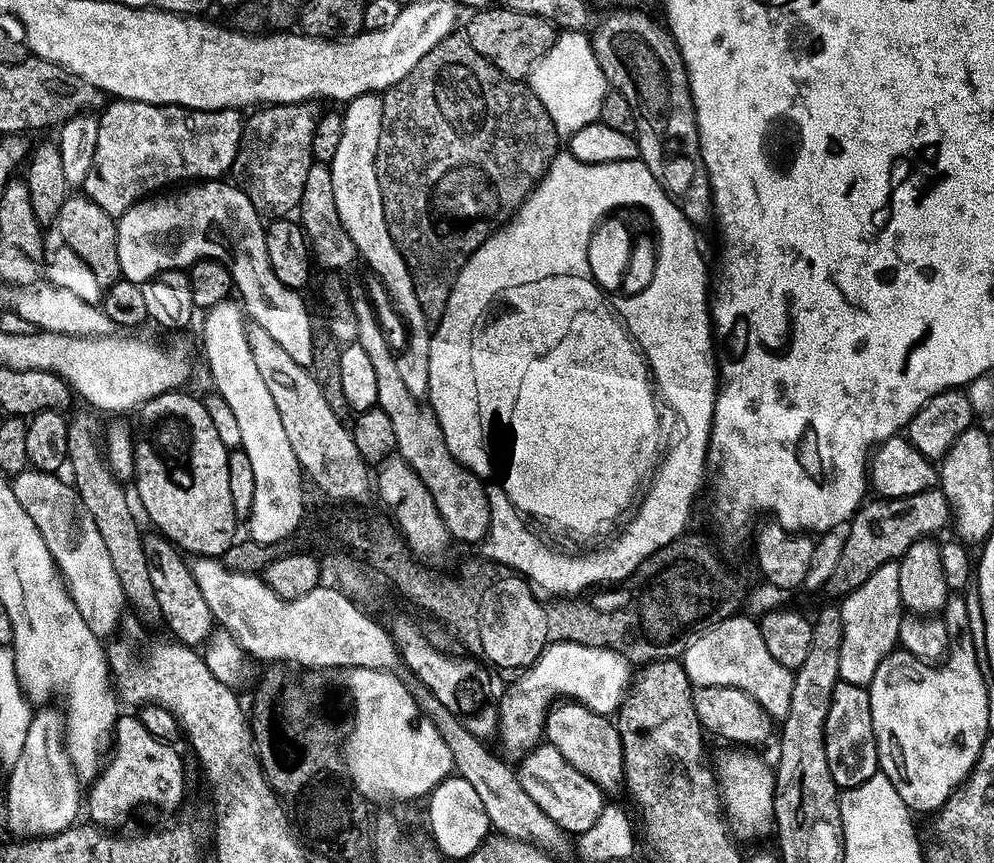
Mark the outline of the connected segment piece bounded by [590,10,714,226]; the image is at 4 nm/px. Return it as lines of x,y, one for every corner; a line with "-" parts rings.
612,10
606,16
608,17
600,25
595,25
596,33
591,33
592,52
598,58
598,66
602,66
602,74
608,79
611,91
622,94
622,98
626,98
626,102
630,102
631,108
634,109
634,140
635,143
640,143
639,159
650,168
651,174
654,174
654,178
664,187
664,191
676,201
682,214
686,214
692,225
711,225
714,220
712,183
700,149
690,78
680,47
676,45
676,39
672,37
671,31
662,26
659,28
648,14
640,10

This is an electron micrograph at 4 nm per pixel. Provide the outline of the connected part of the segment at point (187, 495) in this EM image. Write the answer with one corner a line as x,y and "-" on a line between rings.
187,391
167,392
139,409
138,417
144,424
152,424
144,437
136,440
136,474
134,485
140,495
140,504
152,519
159,535
176,545
189,557
223,558
237,543
233,491
230,490
230,451
222,444
221,435
208,413
203,399
187,396

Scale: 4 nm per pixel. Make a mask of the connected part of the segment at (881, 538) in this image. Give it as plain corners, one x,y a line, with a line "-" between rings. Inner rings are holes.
940,490
914,494
910,498
876,498
873,501
873,504
872,501
865,503
847,529
848,538
842,550
840,565
826,585
826,592
832,596
846,598
854,594
862,586
866,586
866,582
870,582
870,578
878,574
882,566
903,560
910,546
914,546
919,540
935,537
935,532
940,532
953,523
951,504

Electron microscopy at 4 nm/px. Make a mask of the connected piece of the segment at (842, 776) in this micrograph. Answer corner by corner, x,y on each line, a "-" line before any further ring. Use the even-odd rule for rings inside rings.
843,682
836,685
830,714
824,731
826,758
830,758
830,774
841,790
857,788
881,775
880,750
875,736
874,713
868,688
859,688

